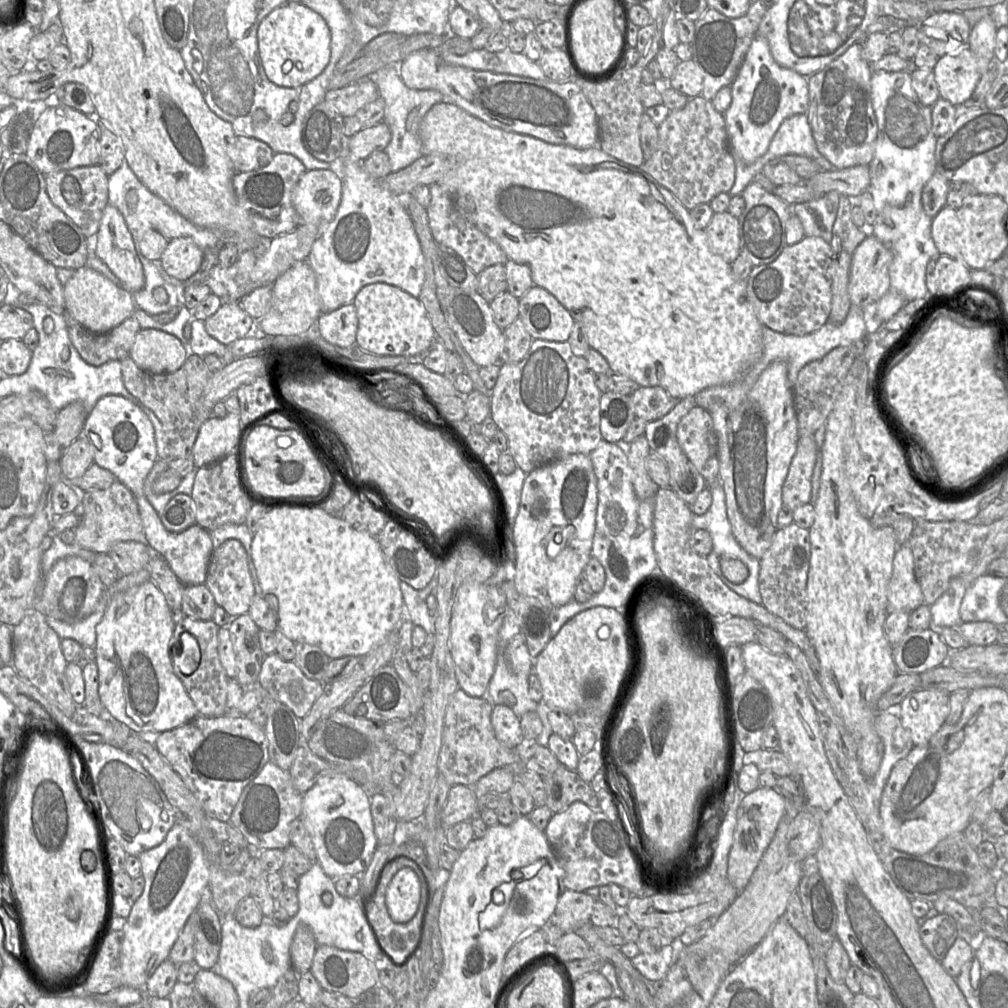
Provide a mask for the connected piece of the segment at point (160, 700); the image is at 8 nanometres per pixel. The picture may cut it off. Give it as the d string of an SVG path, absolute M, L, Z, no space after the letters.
M146 581L114 595L96 626L101 702L113 718L140 735L159 735L199 716L173 669L170 641L175 625L165 596L153 581Z

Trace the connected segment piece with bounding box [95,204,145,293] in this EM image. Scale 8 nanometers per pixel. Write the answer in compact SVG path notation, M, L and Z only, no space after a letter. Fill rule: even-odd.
M108 204L95 236L96 255L121 281L121 287L131 293L145 283L142 264L136 253L132 235L120 211Z

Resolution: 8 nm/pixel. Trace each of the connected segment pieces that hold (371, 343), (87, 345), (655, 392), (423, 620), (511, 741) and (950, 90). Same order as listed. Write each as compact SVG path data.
M387 283L365 285L353 300L357 311L356 344L383 356L423 356L433 345L436 332L422 302L408 292Z
M64 311L63 315L73 346L81 358L93 366L129 357L136 334L141 329L137 319L130 316L109 332L94 334L80 325L69 312Z
M640 386L631 398L635 416L646 422L664 417L680 401L661 386Z
M437 572L428 585L421 590L414 589L409 584L400 581L400 590L404 603L403 618L408 618L414 626L422 627L427 634L435 633L435 618L430 616L426 599L436 589L437 583Z
M494 705L491 724L496 738L506 747L515 748L522 740L520 717L506 705Z
M969 47L939 57L933 73L940 98L954 106L964 103L972 96L982 75Z

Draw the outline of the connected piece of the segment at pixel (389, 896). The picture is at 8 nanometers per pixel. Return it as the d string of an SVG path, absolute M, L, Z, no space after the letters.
M408 867L400 869L386 889L385 904L390 918L396 923L407 923L417 912L420 903L420 882Z

